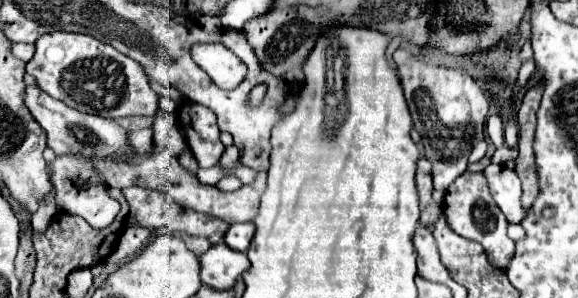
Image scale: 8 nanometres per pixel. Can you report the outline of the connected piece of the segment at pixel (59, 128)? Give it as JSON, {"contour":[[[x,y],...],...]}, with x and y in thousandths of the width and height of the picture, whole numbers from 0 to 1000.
{"contour":[[[66,289],[45,295],[45,356],[62,396],[62,409],[80,436],[83,450],[83,490],[97,510],[97,523],[125,517],[131,530],[152,530],[173,584],[180,584],[180,604],[194,631],[218,631],[218,624],[246,624],[263,631],[291,651],[301,678],[308,678],[318,698],[332,698],[339,711],[353,711],[374,732],[391,738],[394,752],[408,745],[436,745],[446,718],[450,658],[460,638],[460,584],[450,584],[443,611],[419,624],[408,644],[384,644],[374,624],[346,617],[343,597],[311,557],[308,530],[301,517],[291,517],[291,503],[273,503],[266,483],[263,510],[256,517],[235,517],[221,477],[221,436],[215,436],[201,403],[176,396],[166,383],[142,383],[111,342],[83,322]]]}

